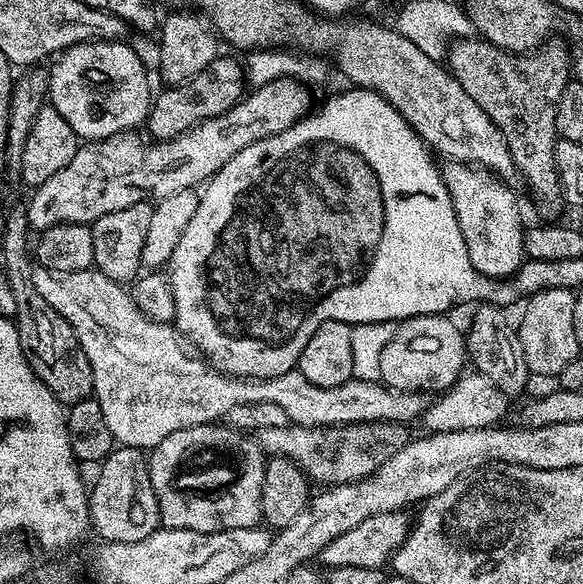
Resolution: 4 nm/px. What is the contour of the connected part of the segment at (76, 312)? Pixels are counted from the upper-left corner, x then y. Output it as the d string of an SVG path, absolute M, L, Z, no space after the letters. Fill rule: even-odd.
M36 266L33 267L32 273L34 274L34 286L37 288L38 294L42 294L44 301L50 302L50 306L54 306L54 310L58 310L58 314L62 314L63 318L66 318L70 326L73 327L74 334L77 335L78 342L81 343L82 351L86 354L87 361L90 362L90 367L93 371L92 396L98 402L98 406L102 406L102 415L106 418L106 426L110 426L110 434L113 441L117 445L126 448L154 449L158 446L158 442L162 442L162 438L167 438L168 435L174 434L174 430L182 430L190 426L198 426L199 424L214 424L223 421L225 419L224 415L227 412L234 411L236 407L243 410L248 405L257 404L258 402L274 402L277 406L282 406L282 410L286 410L289 421L294 424L301 424L303 428L324 428L343 426L345 424L368 424L371 422L391 422L393 425L400 426L399 424L404 424L407 420L419 421L430 403L429 397L425 393L397 392L396 389L388 387L387 384L374 380L357 380L353 378L342 386L330 386L329 388L314 386L314 382L310 382L299 370L293 370L286 374L278 374L274 378L266 378L265 380L246 380L239 376L226 376L223 372L217 370L217 368L213 368L207 360L189 351L180 333L176 331L172 324L159 324L157 320L151 320L151 318L147 317L134 303L131 291L121 281L106 278L106 274L97 272L95 267L78 270L77 272L55 272L43 266Z

